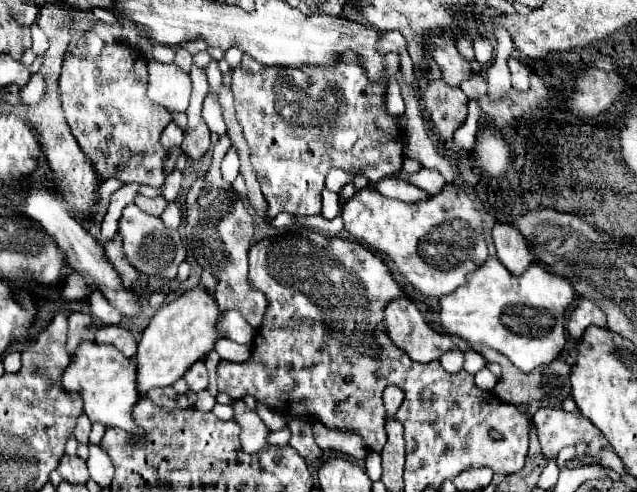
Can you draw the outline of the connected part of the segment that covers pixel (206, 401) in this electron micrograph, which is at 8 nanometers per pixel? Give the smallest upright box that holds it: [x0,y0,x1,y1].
[187,390,216,412]

